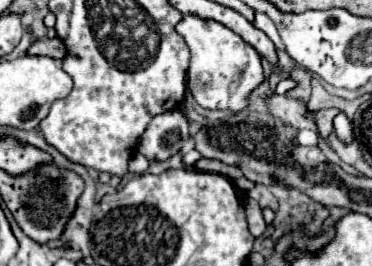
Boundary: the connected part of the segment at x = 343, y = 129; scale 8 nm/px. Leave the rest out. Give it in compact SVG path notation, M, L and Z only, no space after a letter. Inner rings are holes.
M338 114L336 116L334 128L336 128L336 134L338 134L340 140L344 140L344 142L350 140L350 136L352 136L352 124L350 124L350 120L344 114Z

